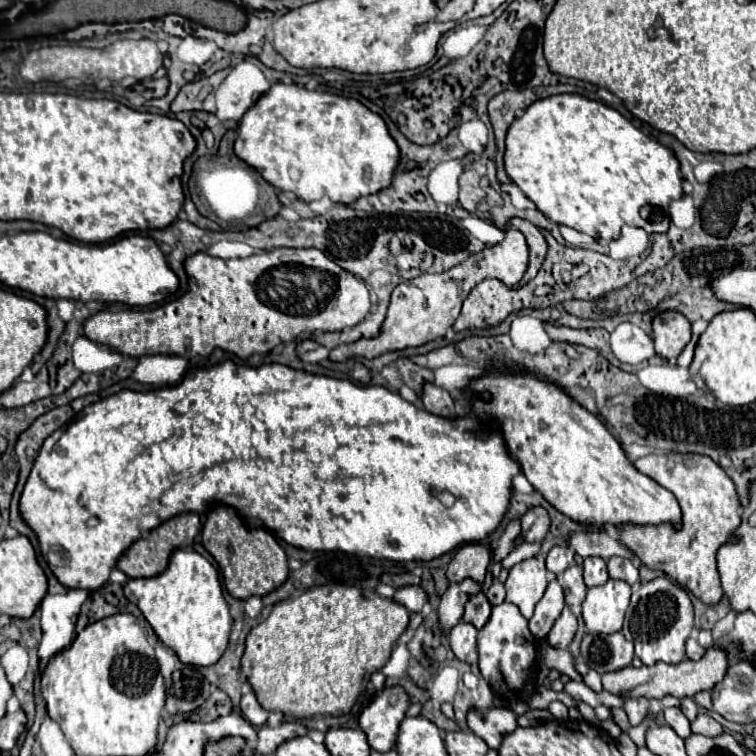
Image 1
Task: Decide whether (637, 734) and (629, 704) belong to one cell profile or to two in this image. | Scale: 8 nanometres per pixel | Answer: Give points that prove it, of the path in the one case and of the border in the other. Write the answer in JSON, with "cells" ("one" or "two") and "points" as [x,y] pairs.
{"cells":"two","points":[[631,726],[640,725],[642,721],[647,717],[647,714],[651,709]]}

